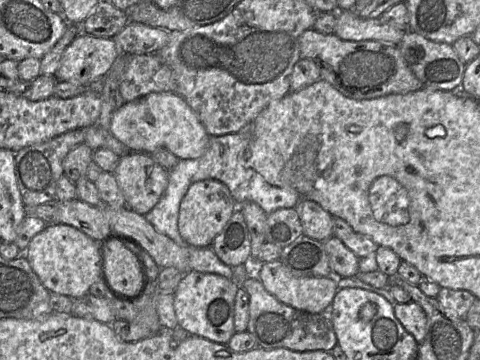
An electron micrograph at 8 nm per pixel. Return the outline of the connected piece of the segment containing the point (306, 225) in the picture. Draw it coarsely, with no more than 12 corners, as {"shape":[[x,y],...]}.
{"shape":[[300,199],[294,207],[303,235],[325,241],[332,215],[318,203]]}

